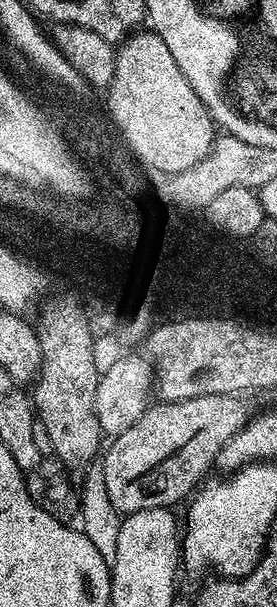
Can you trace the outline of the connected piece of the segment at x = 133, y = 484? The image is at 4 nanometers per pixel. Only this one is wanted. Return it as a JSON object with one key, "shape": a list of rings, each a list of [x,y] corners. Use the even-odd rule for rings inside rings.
{"shape":[[[200,395],[174,403],[161,401],[158,402],[158,407],[146,407],[139,421],[135,421],[131,429],[116,436],[110,442],[113,444],[110,445],[109,452],[108,447],[104,452],[105,463],[100,464],[100,469],[111,505],[115,505],[117,512],[126,516],[156,507],[169,509],[174,506],[172,503],[179,502],[185,494],[188,496],[206,478],[204,475],[209,470],[214,470],[219,453],[227,445],[227,441],[231,441],[231,437],[249,423],[251,410],[243,400],[241,395]]]}

